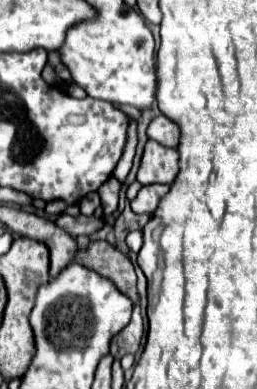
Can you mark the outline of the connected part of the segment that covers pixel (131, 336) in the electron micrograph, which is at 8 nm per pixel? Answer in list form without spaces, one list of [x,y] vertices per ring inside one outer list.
[[[139,305],[133,309],[133,317],[129,321],[129,325],[113,337],[111,341],[111,355],[113,359],[121,359],[127,353],[135,353],[139,349],[143,337],[143,319],[139,315]]]

